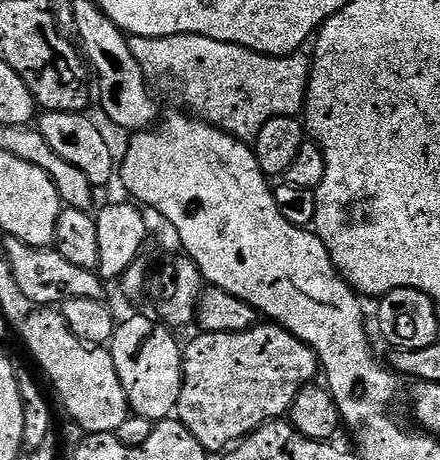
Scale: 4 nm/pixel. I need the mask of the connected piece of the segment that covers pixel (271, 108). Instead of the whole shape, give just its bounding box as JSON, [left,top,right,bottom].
[131,34,311,140]

